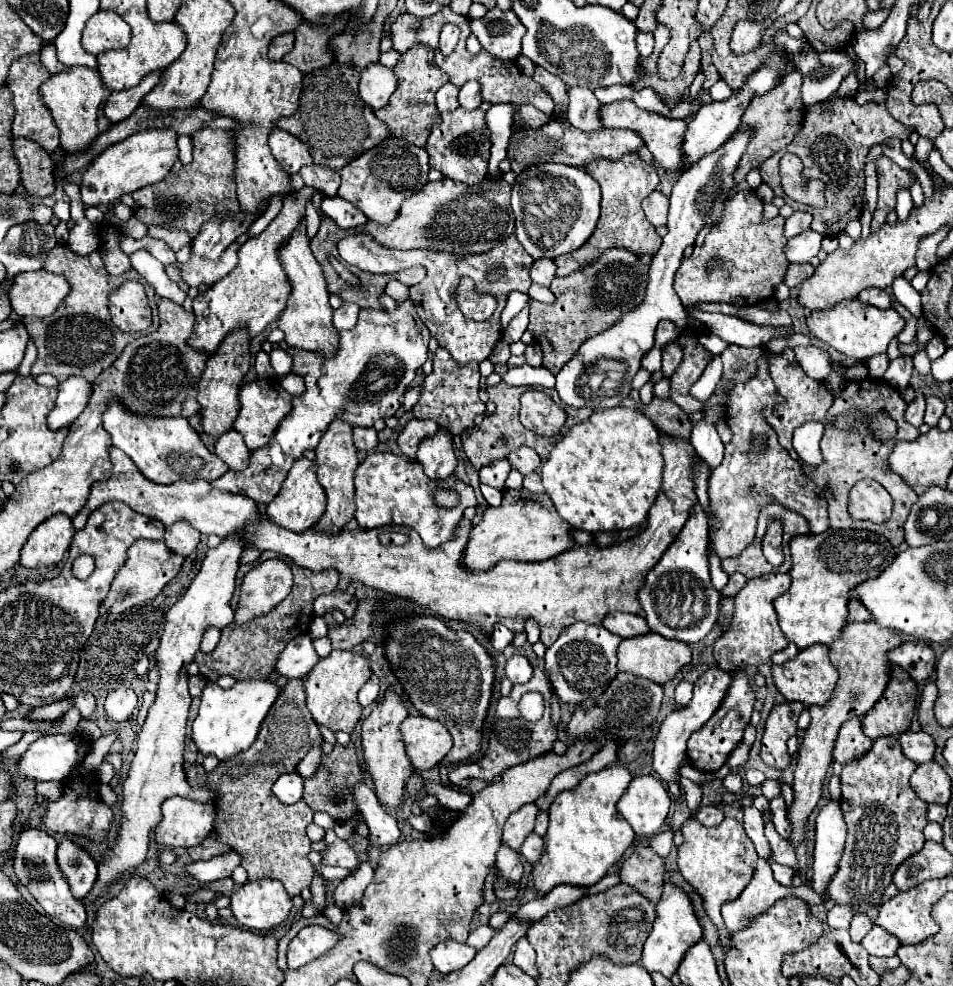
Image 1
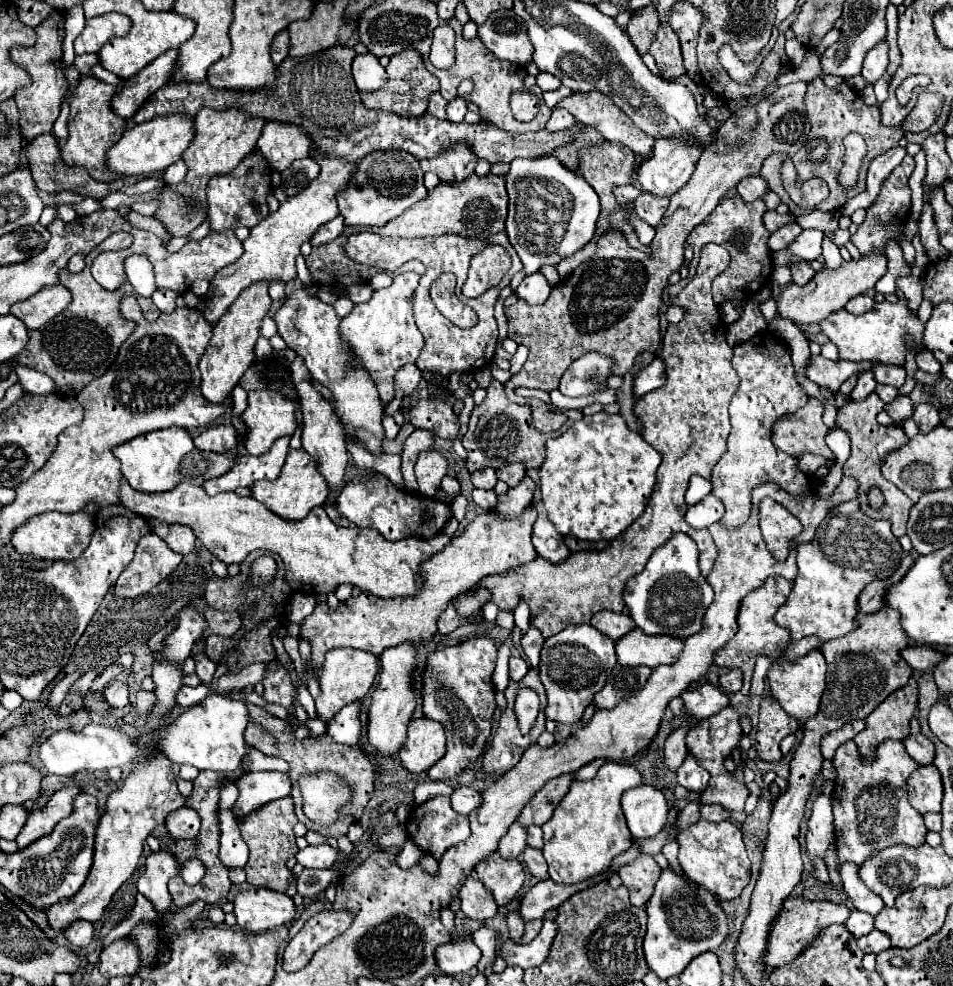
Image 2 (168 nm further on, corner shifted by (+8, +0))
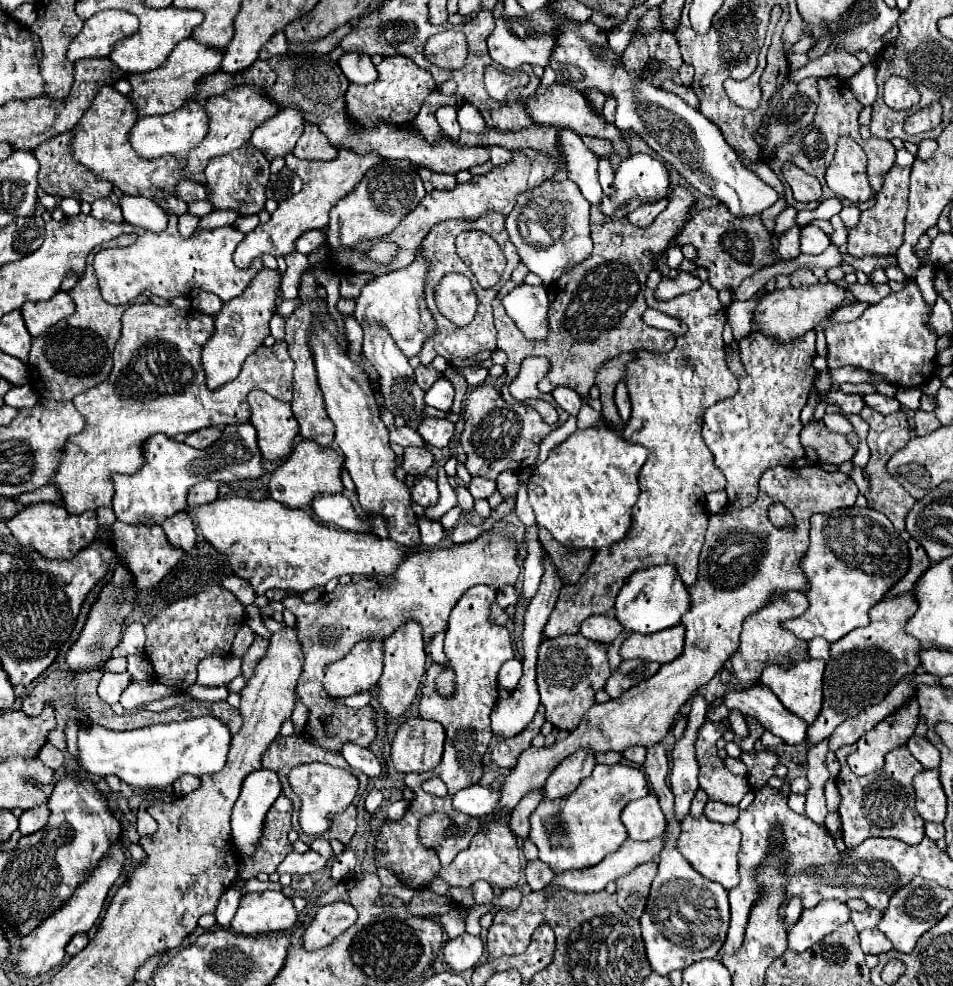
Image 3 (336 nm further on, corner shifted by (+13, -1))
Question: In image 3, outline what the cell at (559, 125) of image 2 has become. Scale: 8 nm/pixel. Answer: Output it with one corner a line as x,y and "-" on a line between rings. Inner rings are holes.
558,129
558,141
566,155
568,179
580,187
582,195
592,205
598,205
600,199
604,197
596,173
600,159
582,143
580,135
576,135
572,129

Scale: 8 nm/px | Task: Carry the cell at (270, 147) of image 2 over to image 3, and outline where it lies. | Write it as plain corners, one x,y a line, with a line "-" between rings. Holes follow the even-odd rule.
280,109
276,117
270,117
252,133
252,145
264,153
268,161
292,153
296,141
304,131
302,113
296,109

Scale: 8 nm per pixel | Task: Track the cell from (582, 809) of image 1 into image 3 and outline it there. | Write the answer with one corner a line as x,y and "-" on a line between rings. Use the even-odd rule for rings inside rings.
624,763
596,765
592,775
582,779
574,793
570,793
564,799
542,801
538,805
538,809
530,817
532,827
530,827
530,837
528,839
532,843
536,843
536,847
540,849
540,859
544,863
548,863
556,875
560,875
564,871
570,871
570,869
592,867
592,865
600,863
608,853
618,851
618,847
626,841
628,833
626,833
626,827
620,821
620,813
622,813
622,809
628,801
640,799
640,797
646,797
646,795
648,795
648,783
646,783
644,771
640,767
632,767
632,765
624,765

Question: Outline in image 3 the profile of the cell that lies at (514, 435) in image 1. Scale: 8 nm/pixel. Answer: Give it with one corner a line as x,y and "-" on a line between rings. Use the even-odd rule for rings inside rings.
490,383
474,387
464,401
464,431
462,449
466,453
466,469
472,477
480,475
486,479
496,479
502,471
520,471
526,463
530,465
538,457
540,441
554,431
554,425
546,425
538,411
524,403
506,403
500,393

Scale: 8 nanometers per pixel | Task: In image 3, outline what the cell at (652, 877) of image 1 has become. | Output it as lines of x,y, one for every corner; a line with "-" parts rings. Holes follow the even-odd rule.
648,861
644,865
632,869
628,875
616,879
618,905
634,919
640,919
640,915
644,911
650,883
656,877
656,869
658,869
658,865
654,861

